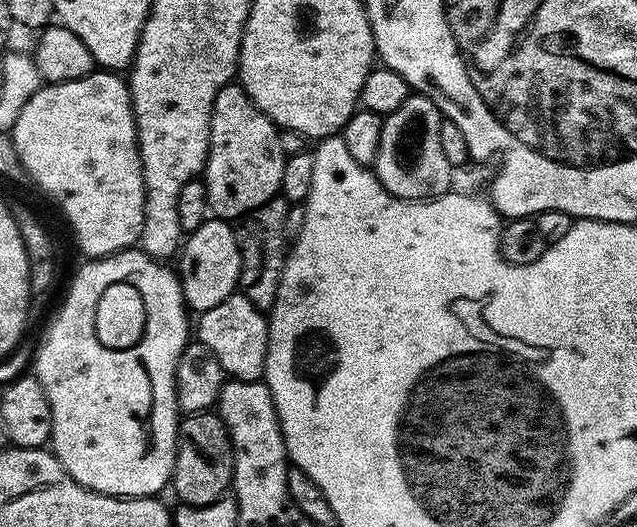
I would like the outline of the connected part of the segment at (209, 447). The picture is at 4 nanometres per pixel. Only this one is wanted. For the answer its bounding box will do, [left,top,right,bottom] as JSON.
[172,412,234,509]

